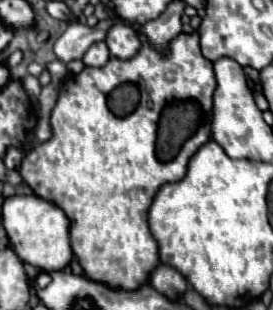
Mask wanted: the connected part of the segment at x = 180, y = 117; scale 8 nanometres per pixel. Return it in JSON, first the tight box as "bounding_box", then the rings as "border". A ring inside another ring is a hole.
{"bounding_box":[19,34,215,290],"border":[[[139,34],[139,38],[141,38],[143,46],[137,52],[137,56],[133,56],[131,60],[111,58],[101,68],[85,68],[81,74],[71,74],[65,78],[65,82],[59,88],[59,100],[51,112],[53,138],[49,142],[41,142],[41,144],[33,146],[25,154],[23,162],[19,166],[19,174],[21,174],[23,182],[37,196],[51,200],[67,214],[67,218],[71,222],[71,230],[69,230],[71,232],[69,234],[71,250],[73,250],[73,256],[77,258],[77,262],[81,264],[85,276],[93,282],[101,282],[115,290],[137,290],[139,286],[147,284],[151,272],[159,264],[157,242],[151,236],[151,230],[147,224],[147,210],[149,210],[157,190],[163,184],[179,182],[185,176],[189,158],[209,138],[207,134],[203,134],[203,138],[201,138],[203,142],[201,140],[185,142],[199,126],[199,118],[201,118],[199,106],[203,110],[212,110],[213,90],[215,90],[213,64],[207,62],[207,58],[203,58],[203,54],[199,50],[197,34],[179,34],[171,42],[167,56],[159,56],[157,50],[153,50],[141,34]]]}

